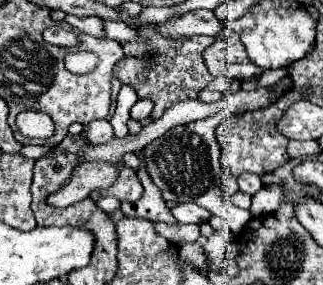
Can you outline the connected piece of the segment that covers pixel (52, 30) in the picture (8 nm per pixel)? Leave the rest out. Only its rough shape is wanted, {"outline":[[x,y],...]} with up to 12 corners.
{"outline":[[48,27],[44,41],[56,47],[76,47],[78,35],[62,27]]}

